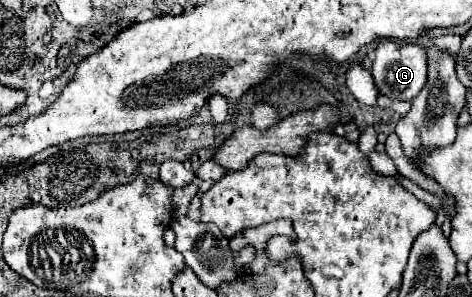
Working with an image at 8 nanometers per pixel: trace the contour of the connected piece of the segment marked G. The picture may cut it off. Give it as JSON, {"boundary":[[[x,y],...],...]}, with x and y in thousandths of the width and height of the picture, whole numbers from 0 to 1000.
{"boundary":[[[807,138],[794,165],[790,266],[811,320],[824,333],[871,340],[905,279],[905,172],[892,152],[845,152],[837,138]]]}

